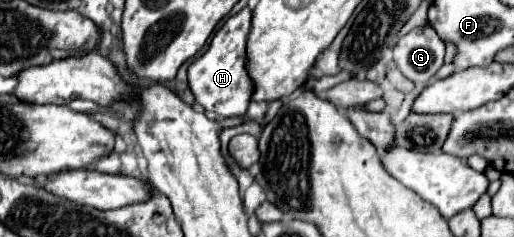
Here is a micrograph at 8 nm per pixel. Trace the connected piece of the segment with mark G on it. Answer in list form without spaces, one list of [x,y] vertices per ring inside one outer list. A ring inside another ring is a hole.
[[[432,26],[414,28],[394,46],[394,60],[414,84],[428,84],[444,64],[444,42]]]

